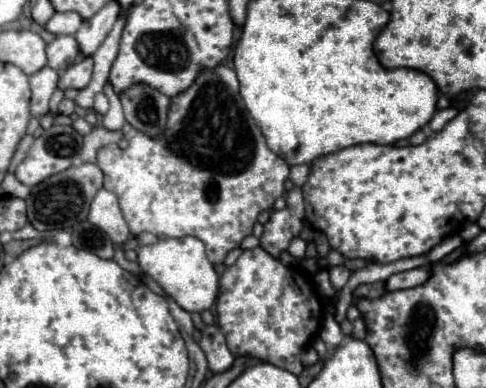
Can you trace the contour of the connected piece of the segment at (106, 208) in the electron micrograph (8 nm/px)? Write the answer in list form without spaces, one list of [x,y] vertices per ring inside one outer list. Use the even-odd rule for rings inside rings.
[[[102,188],[94,196],[88,220],[94,226],[98,226],[100,230],[104,230],[114,244],[124,244],[130,236],[128,224],[126,224],[122,212],[120,212],[120,206],[118,206],[118,198],[116,198],[116,194],[108,192],[106,188]]]

